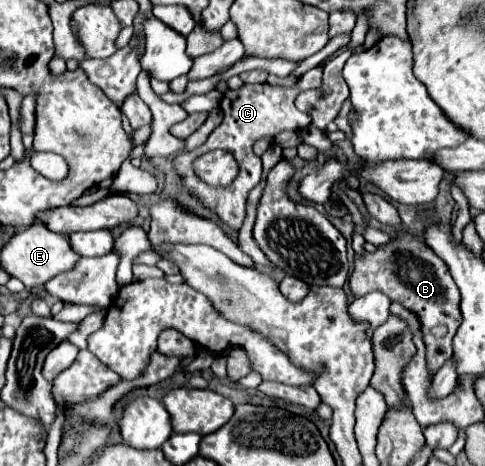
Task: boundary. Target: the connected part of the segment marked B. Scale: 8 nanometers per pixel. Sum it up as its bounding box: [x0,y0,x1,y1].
[348,233,460,373]

